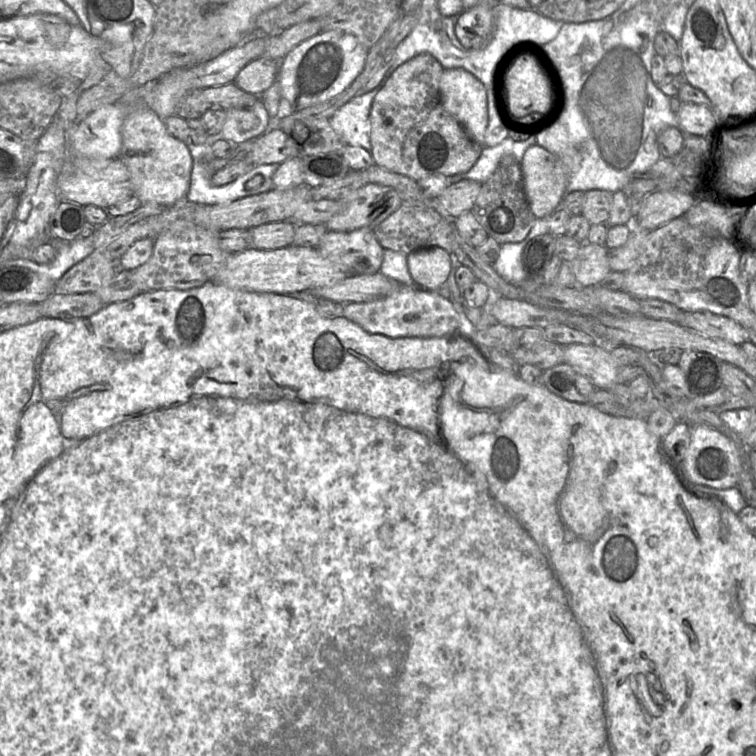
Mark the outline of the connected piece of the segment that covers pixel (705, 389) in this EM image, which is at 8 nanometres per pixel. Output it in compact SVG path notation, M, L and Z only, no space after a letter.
M684 350L678 362L690 389L690 397L705 396L724 388L722 383L722 365L724 362L717 357L700 351Z

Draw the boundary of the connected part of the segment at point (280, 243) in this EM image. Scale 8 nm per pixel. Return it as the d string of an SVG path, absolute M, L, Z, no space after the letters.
M291 221L271 222L248 229L250 247L275 250L292 245L296 224Z

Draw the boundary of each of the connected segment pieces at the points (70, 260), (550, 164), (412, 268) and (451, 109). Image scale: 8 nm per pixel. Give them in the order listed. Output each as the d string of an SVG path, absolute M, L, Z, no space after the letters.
M93 234L86 238L76 238L72 241L61 241L49 238L49 244L56 249L56 256L50 263L37 263L31 259L9 259L2 268L17 266L27 268L37 274L43 274L56 282L72 266L86 258L94 250Z
M535 145L529 147L521 161L524 190L533 215L550 217L567 194L568 167L559 156Z
M420 248L407 255L407 266L414 282L430 291L439 289L451 271L451 255L443 248Z
M463 68L444 69L439 90L445 111L461 123L473 141L483 146L488 125L488 99L483 83Z

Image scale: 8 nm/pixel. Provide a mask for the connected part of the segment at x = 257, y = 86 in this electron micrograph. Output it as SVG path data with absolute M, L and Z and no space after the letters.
M264 56L255 58L237 73L233 82L241 90L260 96L277 80L278 62Z

